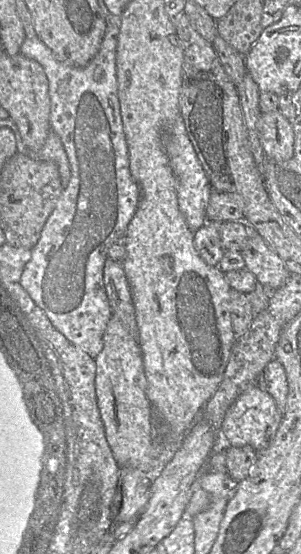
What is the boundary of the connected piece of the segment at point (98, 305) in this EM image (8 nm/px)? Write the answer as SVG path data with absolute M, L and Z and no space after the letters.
M114 17L108 20L97 54L84 67L75 67L59 61L37 36L25 37L20 47L20 54L37 62L47 77L50 126L65 149L71 176L48 217L38 242L31 249L31 257L25 265L19 283L45 312L52 325L93 359L96 359L103 348L103 336L112 316L103 280L107 252L113 243L124 239L139 201L139 186L130 173L118 99L116 49L119 20L120 18Z

